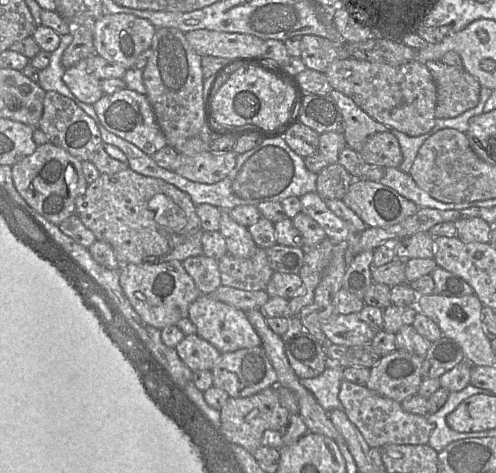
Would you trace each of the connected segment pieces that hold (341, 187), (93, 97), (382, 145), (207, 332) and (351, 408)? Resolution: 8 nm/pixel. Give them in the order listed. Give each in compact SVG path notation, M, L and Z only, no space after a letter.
M329 164L317 174L316 192L323 199L342 200L353 180L342 165Z
M82 61L65 69L62 80L71 93L85 104L94 105L104 95L100 80L83 68Z
M391 132L372 135L359 154L367 166L399 168L403 161L398 139Z
M199 295L189 306L188 318L195 325L197 335L215 346L221 353L261 346L261 339L245 312L215 300L210 295Z
M343 379L339 400L342 410L361 432L370 448L380 449L386 444L424 445L429 441L432 426L426 416L404 411L400 403L370 390L366 385L358 385Z

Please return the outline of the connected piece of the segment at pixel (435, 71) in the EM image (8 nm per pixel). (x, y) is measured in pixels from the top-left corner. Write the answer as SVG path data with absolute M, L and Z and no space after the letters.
M441 61L425 63L437 88L436 118L455 118L477 106L480 98L480 83L464 68L455 68Z

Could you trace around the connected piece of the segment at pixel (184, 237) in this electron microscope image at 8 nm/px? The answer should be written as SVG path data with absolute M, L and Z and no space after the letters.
M129 168L113 174L100 174L88 184L86 191L75 201L75 214L93 232L97 240L105 241L114 250L121 265L156 264L180 261L203 255L203 229L190 196L161 178L139 174Z

